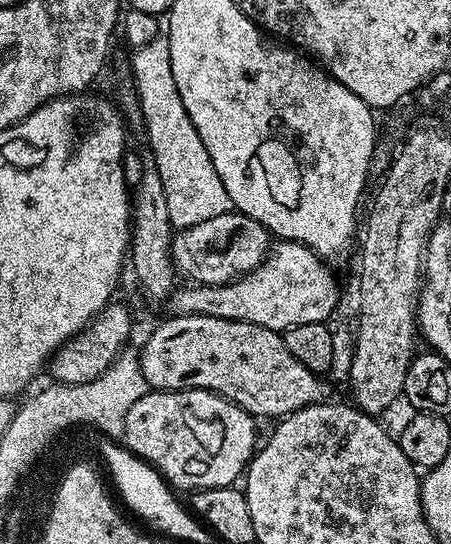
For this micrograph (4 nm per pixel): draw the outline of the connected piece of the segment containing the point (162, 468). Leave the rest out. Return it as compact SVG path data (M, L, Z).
M198 388L180 392L149 390L123 421L123 444L168 481L174 489L227 488L236 485L258 447L254 417L220 396Z

